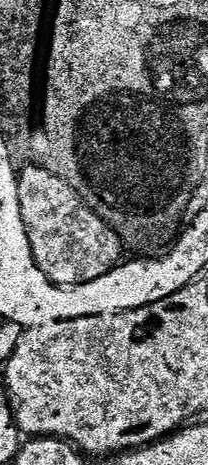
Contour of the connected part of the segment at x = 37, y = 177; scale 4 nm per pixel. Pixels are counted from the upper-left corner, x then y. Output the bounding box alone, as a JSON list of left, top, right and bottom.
[18,165,124,287]

